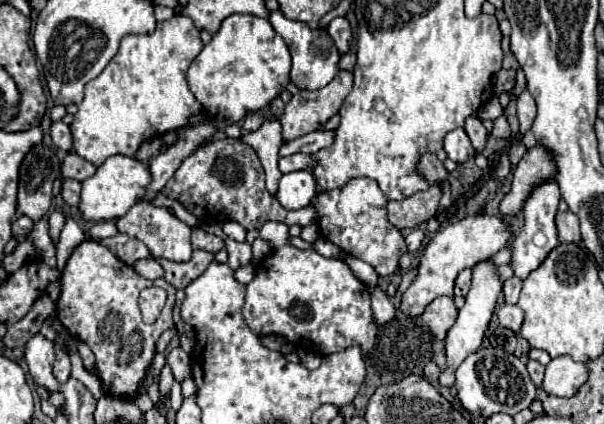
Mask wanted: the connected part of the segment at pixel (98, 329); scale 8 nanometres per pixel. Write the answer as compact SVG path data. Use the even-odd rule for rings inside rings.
M85 240L73 250L61 274L57 318L73 338L83 340L93 350L105 394L119 400L135 400L139 394L139 384L153 362L157 338L173 326L173 304L175 288L167 284L165 278L147 280L99 242ZM147 286L161 286L169 298L155 324L145 324L141 320L141 310L137 304L139 292Z

